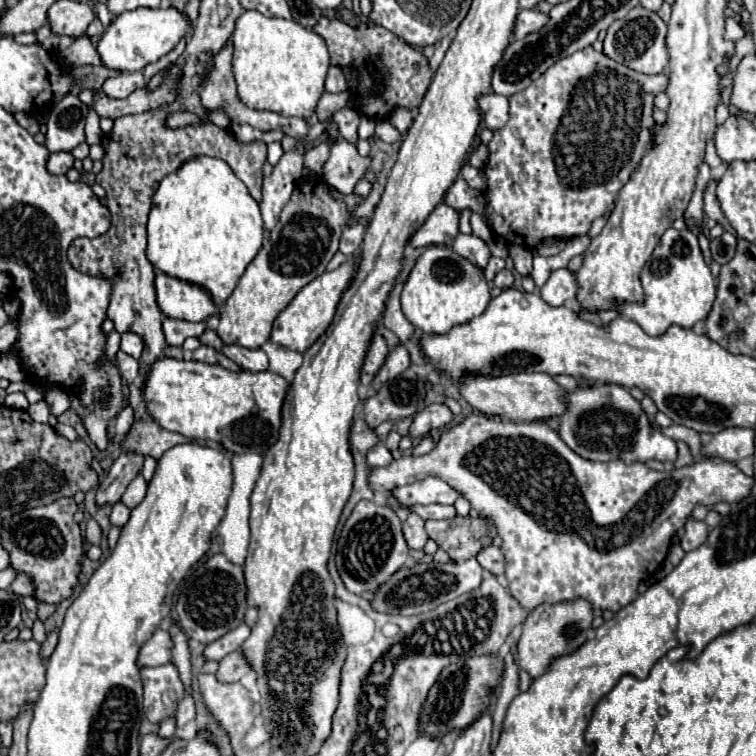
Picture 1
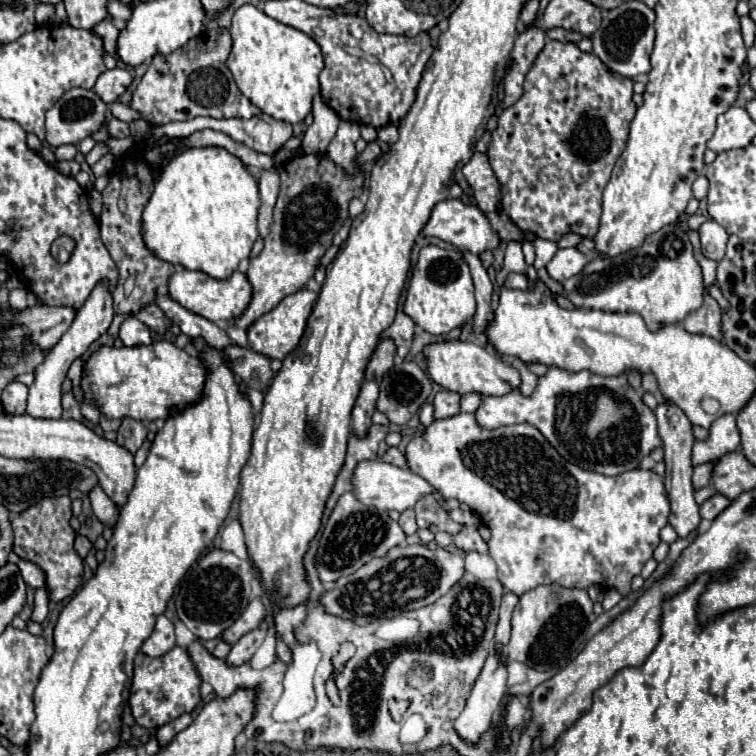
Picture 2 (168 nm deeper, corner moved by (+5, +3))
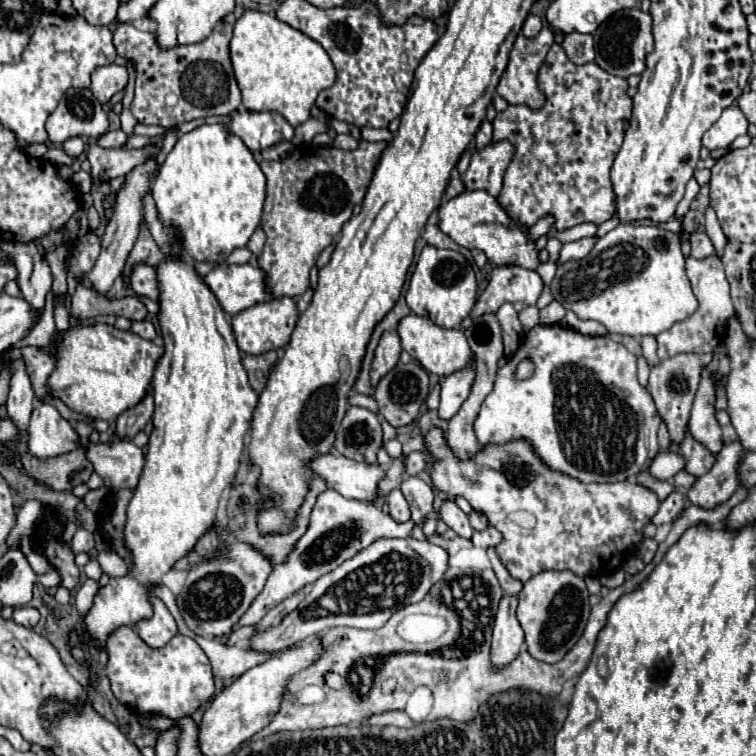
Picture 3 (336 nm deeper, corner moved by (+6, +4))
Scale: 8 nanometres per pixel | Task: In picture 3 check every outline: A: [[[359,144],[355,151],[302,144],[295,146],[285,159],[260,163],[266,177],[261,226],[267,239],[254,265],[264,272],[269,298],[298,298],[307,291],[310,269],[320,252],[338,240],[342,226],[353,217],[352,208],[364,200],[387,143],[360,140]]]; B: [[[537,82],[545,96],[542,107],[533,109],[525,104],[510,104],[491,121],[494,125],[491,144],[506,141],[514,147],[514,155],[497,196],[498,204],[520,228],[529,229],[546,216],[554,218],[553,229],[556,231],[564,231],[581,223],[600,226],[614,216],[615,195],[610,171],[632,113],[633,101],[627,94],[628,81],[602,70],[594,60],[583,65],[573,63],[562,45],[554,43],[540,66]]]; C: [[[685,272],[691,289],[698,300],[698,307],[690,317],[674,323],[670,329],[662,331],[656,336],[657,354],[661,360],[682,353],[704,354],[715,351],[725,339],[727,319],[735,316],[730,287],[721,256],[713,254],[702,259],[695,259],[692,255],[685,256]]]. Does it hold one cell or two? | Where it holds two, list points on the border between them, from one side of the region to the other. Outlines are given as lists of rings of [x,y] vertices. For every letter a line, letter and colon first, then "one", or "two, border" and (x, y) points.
A: one
B: one
C: one

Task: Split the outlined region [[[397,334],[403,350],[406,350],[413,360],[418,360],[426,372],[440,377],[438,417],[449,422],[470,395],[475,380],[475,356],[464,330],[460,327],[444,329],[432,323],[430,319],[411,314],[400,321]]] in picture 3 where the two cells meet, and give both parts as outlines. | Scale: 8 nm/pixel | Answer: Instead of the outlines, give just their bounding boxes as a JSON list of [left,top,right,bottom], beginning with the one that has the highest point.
[[397,314,475,379],[437,364,475,421]]

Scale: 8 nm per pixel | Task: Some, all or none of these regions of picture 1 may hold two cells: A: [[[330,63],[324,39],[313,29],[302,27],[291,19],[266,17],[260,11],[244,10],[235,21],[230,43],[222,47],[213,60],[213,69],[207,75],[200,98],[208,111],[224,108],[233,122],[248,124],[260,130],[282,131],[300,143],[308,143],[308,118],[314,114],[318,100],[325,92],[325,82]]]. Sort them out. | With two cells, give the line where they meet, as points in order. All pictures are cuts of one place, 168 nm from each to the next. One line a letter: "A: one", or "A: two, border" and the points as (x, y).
A: two, border (230, 42), (231, 71), (237, 98), (249, 108), (302, 116), (307, 120)

